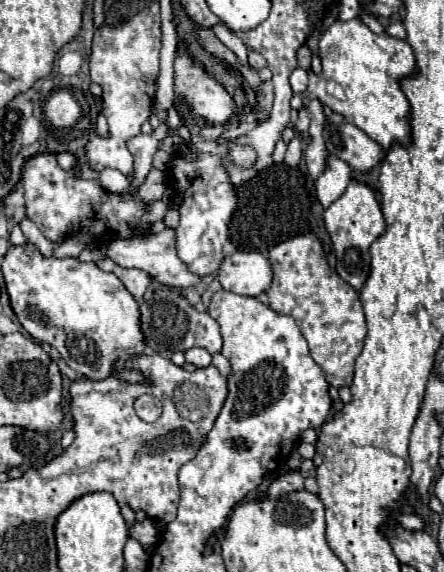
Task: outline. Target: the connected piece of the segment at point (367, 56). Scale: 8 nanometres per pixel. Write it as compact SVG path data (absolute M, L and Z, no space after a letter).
M352 18L348 22L334 20L322 32L318 52L322 71L320 74L309 74L307 97L319 99L334 112L342 114L384 150L388 150L394 140L408 144L410 104L398 82L402 76L414 74L416 70L410 44L406 40L392 38L386 32L374 34L360 18Z

